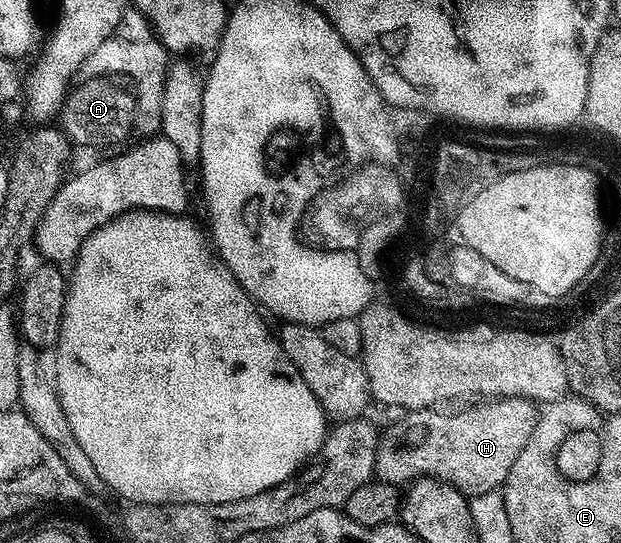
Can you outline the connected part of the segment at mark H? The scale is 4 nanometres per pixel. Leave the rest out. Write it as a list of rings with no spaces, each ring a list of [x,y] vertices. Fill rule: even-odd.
[[[500,399],[478,406],[482,407],[470,407],[455,415],[441,415],[438,409],[406,411],[399,423],[381,432],[374,454],[375,476],[383,483],[395,485],[406,485],[416,479],[438,479],[467,497],[499,490],[506,482],[516,457],[520,457],[520,449],[524,449],[528,437],[532,437],[540,411],[529,399]]]

